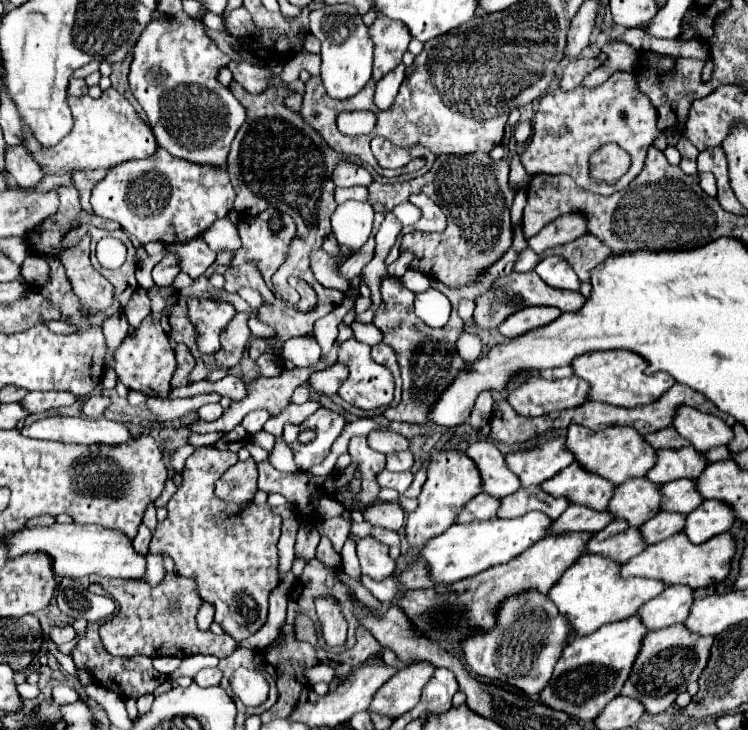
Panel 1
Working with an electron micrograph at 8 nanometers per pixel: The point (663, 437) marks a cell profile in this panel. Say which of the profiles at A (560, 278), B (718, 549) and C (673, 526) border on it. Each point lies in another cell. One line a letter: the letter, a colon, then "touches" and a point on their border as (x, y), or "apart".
A: apart
B: apart
C: apart

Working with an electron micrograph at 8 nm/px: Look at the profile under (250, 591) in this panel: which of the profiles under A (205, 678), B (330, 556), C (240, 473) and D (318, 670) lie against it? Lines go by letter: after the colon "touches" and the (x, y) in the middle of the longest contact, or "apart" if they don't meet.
A: apart
B: apart
C: touches (227, 500)
D: apart

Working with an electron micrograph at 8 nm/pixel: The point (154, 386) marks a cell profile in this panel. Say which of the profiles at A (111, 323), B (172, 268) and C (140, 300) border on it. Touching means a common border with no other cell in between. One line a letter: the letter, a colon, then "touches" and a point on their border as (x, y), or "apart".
A: touches (116, 350)
B: touches (163, 286)
C: touches (149, 311)

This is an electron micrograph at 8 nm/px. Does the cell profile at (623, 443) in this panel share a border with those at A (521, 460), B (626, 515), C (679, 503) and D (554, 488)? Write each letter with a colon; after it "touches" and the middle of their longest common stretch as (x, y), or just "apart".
A: touches (568, 450)
B: touches (629, 479)
C: apart
D: touches (594, 475)

